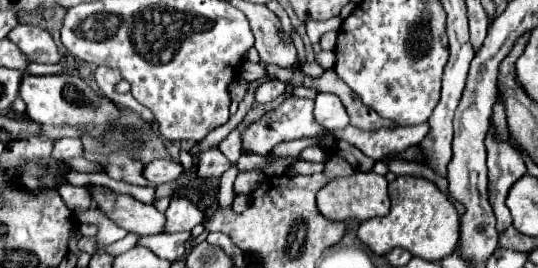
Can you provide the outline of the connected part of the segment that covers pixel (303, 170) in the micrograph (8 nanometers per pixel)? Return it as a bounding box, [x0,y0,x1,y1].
[292,160,324,174]

